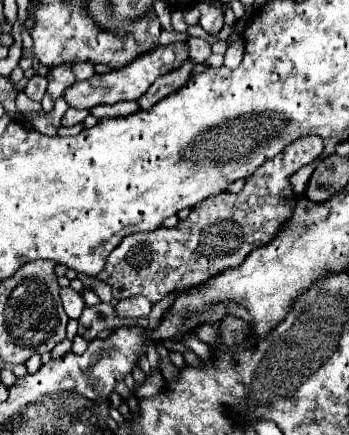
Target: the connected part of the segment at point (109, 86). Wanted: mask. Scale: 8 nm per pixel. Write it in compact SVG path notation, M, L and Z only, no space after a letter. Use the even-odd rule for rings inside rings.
M175 42L175 44L159 46L153 52L147 52L147 54L137 56L131 64L127 64L123 68L115 68L115 70L111 70L107 74L95 74L89 80L75 82L71 88L65 90L63 98L67 100L69 106L73 106L73 108L85 108L85 110L91 110L97 104L117 104L121 100L139 100L147 92L147 88L159 76L173 72L187 58L189 58L189 46L187 46L187 42Z

